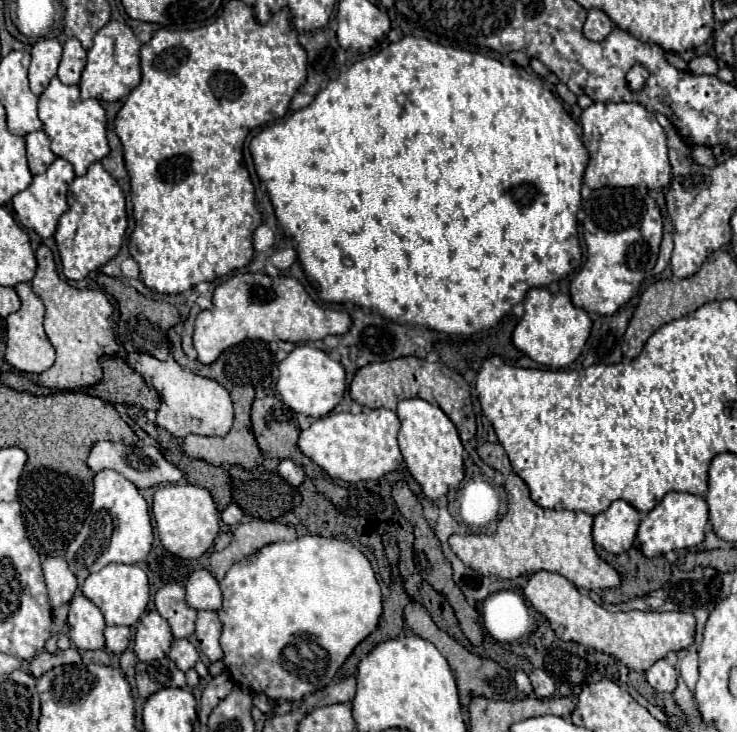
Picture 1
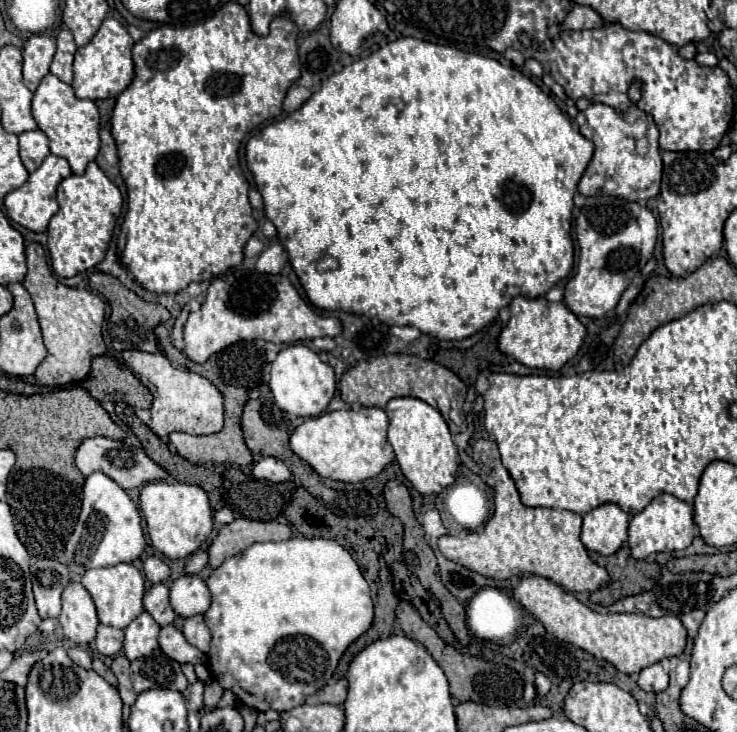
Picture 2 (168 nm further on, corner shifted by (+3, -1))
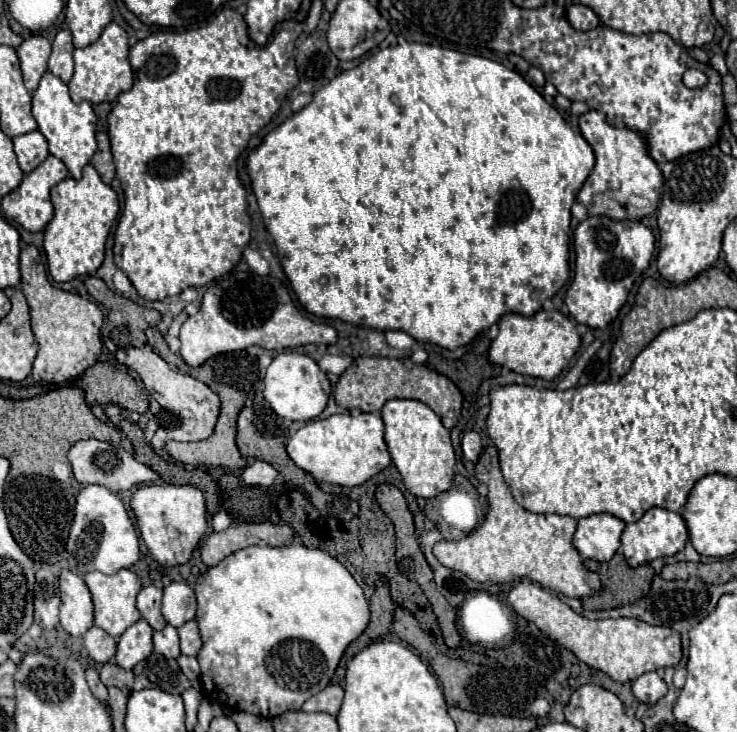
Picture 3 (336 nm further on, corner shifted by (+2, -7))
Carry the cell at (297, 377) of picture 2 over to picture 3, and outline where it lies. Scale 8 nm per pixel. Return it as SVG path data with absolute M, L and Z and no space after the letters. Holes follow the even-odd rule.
M295 351L279 353L267 367L263 381L265 381L265 389L263 389L265 401L283 419L311 421L325 409L329 399L329 393L325 391L322 383L329 381L328 377L319 369L318 363L303 353L295 353Z

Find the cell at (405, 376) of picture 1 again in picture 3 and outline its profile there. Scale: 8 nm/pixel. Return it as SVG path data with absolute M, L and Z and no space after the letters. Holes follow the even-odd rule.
M357 357L349 369L339 377L333 393L337 405L345 409L361 409L367 413L379 413L383 403L389 399L417 399L427 403L443 421L447 429L451 429L461 413L463 397L453 381L437 371L417 365L411 359L389 359L389 357Z

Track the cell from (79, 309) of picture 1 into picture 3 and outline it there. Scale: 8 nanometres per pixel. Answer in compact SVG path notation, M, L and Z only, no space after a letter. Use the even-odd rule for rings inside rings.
M25 245L21 249L21 291L29 303L31 327L39 345L39 353L31 371L35 381L65 383L69 379L77 379L87 367L97 363L103 347L99 339L99 329L103 325L101 309L77 293L67 293L53 287L47 279L45 265L35 245Z

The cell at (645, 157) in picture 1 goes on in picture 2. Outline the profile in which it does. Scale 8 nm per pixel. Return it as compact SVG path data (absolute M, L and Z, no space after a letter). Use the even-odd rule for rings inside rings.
M594 103L586 111L578 113L576 123L580 133L594 143L592 161L578 183L582 195L614 195L630 201L646 201L660 193L662 157L658 147L658 129L648 113L638 107L620 113L608 105Z

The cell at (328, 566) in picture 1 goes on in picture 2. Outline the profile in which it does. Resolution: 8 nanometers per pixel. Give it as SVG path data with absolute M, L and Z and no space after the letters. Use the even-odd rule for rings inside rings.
M292 537L288 541L278 541L278 543L254 543L244 553L226 559L218 569L214 569L212 575L208 577L206 585L212 593L212 605L208 609L208 629L212 631L212 645L210 645L210 653L208 653L210 669L224 689L232 689L232 693L238 699L242 699L244 705L254 707L256 711L276 709L282 713L282 711L290 711L290 709L302 705L308 695L316 693L318 689L322 689L326 685L326 681L332 677L342 653L348 649L348 645L352 641L356 641L364 631L368 631L368 627L372 625L372 619L374 619L374 603L370 597L370 587L368 587L358 563L352 559L352 555L340 543L336 543L332 539Z

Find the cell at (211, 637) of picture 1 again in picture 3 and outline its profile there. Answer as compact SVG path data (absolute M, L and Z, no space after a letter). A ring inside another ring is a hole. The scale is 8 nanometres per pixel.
M187 621L185 625L181 625L177 629L177 633L181 637L181 653L195 657L199 653L199 649L201 649L201 635L199 635L197 623L195 621Z

